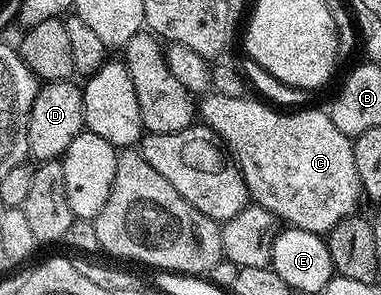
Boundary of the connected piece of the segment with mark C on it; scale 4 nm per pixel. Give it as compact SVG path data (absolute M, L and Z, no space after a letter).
M216 92L204 96L201 101L202 124L209 126L229 150L245 179L247 192L254 204L265 207L288 226L320 235L330 233L338 221L356 212L355 204L361 201L352 138L344 135L333 123L330 112L323 110L322 113L319 109L308 107L298 111L280 111L262 100L250 101L249 97L230 97Z

